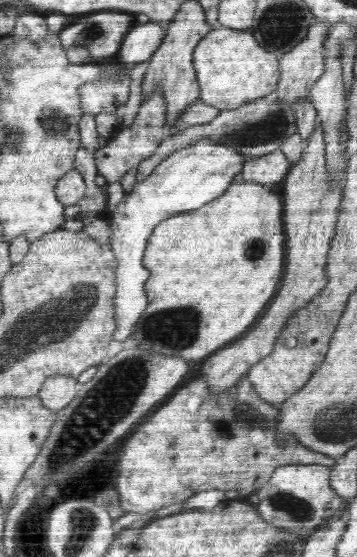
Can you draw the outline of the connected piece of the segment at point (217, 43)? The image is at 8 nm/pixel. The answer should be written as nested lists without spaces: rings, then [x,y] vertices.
[[[222,26],[210,30],[194,48],[193,66],[200,85],[202,102],[220,111],[236,109],[248,101],[272,96],[280,79],[279,59],[265,50],[249,30],[235,30]]]

